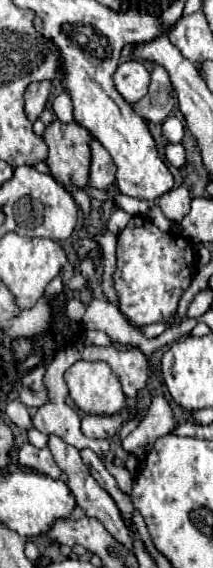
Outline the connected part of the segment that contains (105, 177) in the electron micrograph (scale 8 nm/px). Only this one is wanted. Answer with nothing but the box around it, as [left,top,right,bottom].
[89,141,115,191]

